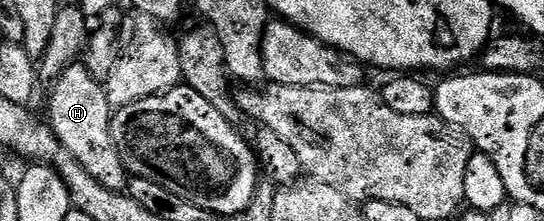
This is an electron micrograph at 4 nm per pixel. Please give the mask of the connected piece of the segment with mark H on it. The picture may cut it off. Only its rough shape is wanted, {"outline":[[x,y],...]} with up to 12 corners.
{"outline":[[87,64],[55,82],[47,120],[107,189],[126,185],[108,90]]}

